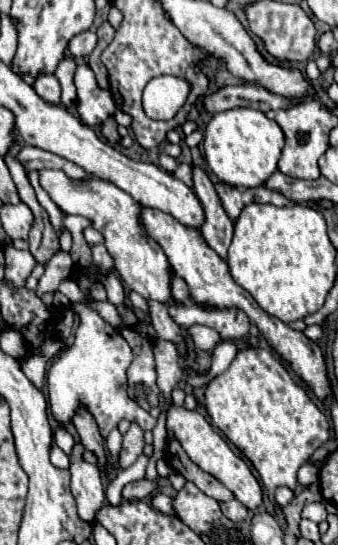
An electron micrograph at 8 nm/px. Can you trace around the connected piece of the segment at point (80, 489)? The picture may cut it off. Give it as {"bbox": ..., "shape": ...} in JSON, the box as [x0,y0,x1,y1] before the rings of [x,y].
{"bbox":[69,444,105,524],"shape":[[[75,444],[75,448],[73,448],[73,454],[69,456],[71,458],[71,492],[73,492],[73,496],[75,496],[75,500],[77,500],[77,510],[79,510],[79,518],[83,520],[83,522],[87,522],[87,524],[93,524],[95,522],[95,514],[97,514],[97,510],[103,506],[103,502],[105,502],[105,486],[103,486],[103,482],[101,482],[101,474],[99,474],[99,470],[97,470],[97,466],[95,464],[87,464],[83,458],[81,458],[81,454],[83,454],[83,444]]]}

